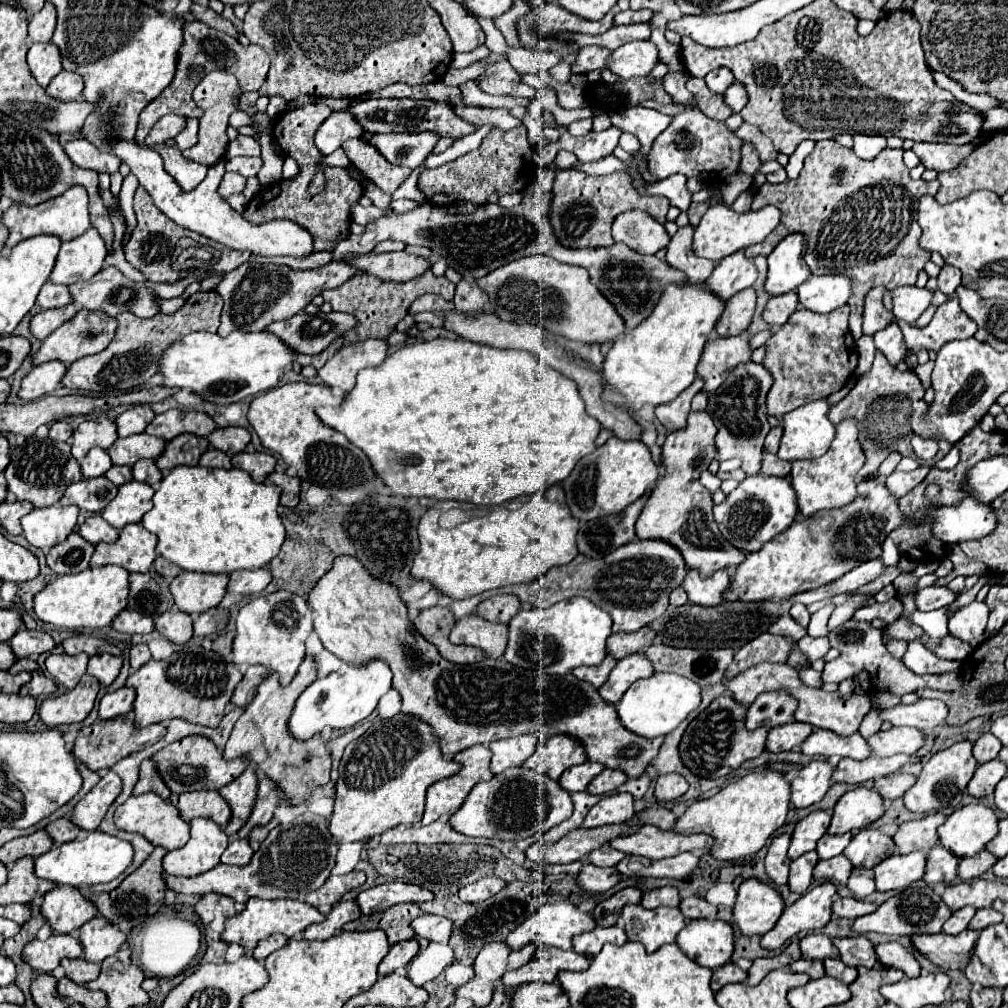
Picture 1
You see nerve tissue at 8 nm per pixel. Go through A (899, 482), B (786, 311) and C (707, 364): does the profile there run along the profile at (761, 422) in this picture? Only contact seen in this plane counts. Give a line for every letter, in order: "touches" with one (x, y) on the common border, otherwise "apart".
A: apart
B: apart
C: touches (729, 374)

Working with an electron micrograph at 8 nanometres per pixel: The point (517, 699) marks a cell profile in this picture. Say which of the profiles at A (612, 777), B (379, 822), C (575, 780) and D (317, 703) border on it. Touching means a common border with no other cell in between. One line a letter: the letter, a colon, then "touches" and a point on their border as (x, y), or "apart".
A: touches (618, 769)
B: touches (432, 730)
C: touches (598, 762)
D: touches (373, 658)

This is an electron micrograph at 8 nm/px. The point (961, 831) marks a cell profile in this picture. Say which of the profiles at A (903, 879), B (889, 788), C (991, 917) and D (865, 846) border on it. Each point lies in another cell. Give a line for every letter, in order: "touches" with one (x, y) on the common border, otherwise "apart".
A: apart
B: apart
C: apart
D: apart

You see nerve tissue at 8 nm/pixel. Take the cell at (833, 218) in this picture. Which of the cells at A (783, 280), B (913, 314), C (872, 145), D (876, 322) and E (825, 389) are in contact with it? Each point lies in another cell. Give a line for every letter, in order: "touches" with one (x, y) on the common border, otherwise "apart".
A: touches (804, 251)
B: touches (903, 285)
C: touches (865, 158)
D: touches (863, 304)
E: touches (848, 322)

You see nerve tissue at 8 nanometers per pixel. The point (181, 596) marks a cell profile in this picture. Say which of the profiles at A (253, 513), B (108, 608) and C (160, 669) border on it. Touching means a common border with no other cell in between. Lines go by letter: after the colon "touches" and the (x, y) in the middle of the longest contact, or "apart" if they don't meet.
A: touches (205, 572)
B: apart
C: apart

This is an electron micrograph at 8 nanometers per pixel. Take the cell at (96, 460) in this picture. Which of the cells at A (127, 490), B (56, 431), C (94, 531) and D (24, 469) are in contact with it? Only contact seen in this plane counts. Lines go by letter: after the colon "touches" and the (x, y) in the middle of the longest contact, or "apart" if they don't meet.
A: apart
B: apart
C: apart
D: touches (80, 470)

